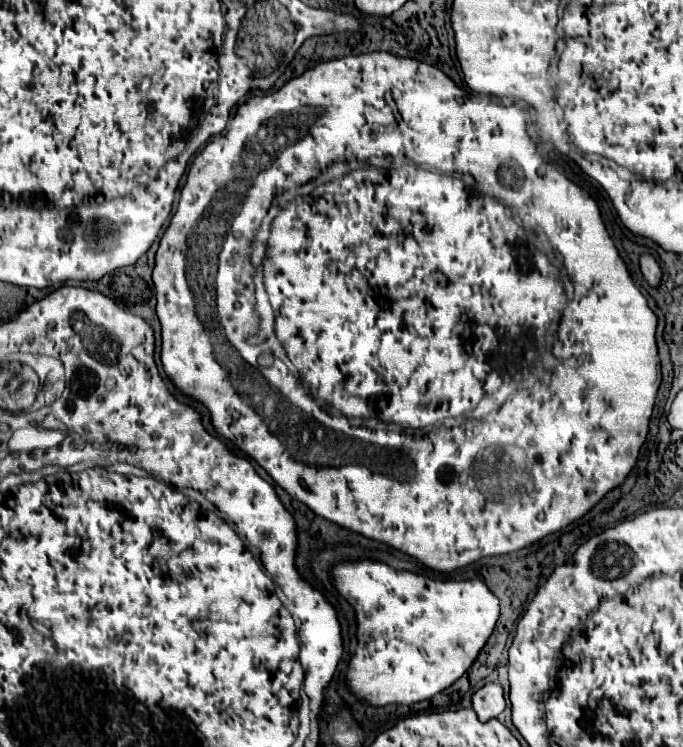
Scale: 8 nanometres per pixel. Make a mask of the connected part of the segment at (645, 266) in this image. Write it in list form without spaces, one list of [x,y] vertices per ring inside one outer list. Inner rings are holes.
[[[642,254],[640,256],[640,270],[642,270],[648,284],[658,286],[662,272],[660,272],[660,266],[658,266],[658,262],[656,262],[656,258],[652,254]]]

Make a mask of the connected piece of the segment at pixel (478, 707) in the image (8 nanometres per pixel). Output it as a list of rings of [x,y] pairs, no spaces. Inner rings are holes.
[[[488,682],[482,688],[478,688],[472,696],[474,710],[482,722],[488,722],[494,716],[500,716],[506,708],[504,692],[498,682]]]

